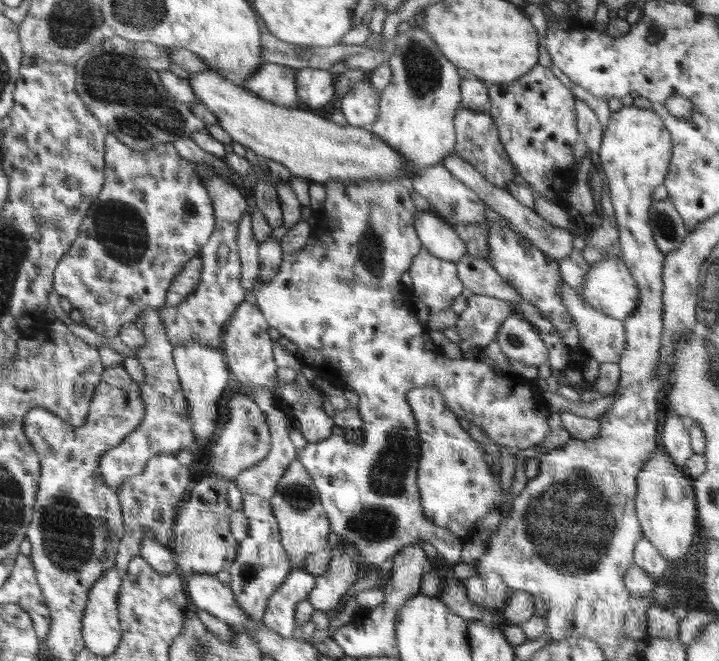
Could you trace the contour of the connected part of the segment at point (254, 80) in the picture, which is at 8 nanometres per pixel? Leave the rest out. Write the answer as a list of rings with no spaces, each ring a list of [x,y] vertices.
[[[262,63],[254,73],[246,77],[246,83],[242,85],[270,103],[296,107],[298,106],[296,77],[294,68],[274,63]]]

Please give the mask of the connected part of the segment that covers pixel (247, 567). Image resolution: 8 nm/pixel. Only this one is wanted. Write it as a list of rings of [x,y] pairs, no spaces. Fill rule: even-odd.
[[[242,494],[241,508],[248,517],[248,536],[239,542],[236,558],[228,568],[232,575],[230,588],[238,608],[252,622],[262,624],[267,600],[285,582],[292,568],[286,550],[280,543],[278,523],[269,501],[254,494]]]

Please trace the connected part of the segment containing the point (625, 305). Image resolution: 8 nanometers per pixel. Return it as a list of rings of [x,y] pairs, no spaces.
[[[606,257],[606,259],[600,259],[600,261],[596,261],[591,265],[588,273],[584,275],[581,298],[601,314],[623,322],[625,318],[628,318],[634,312],[639,295],[636,280],[632,278],[632,274],[626,268],[624,260]]]

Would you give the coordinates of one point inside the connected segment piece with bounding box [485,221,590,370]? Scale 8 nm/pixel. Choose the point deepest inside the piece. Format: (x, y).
(536, 276)

